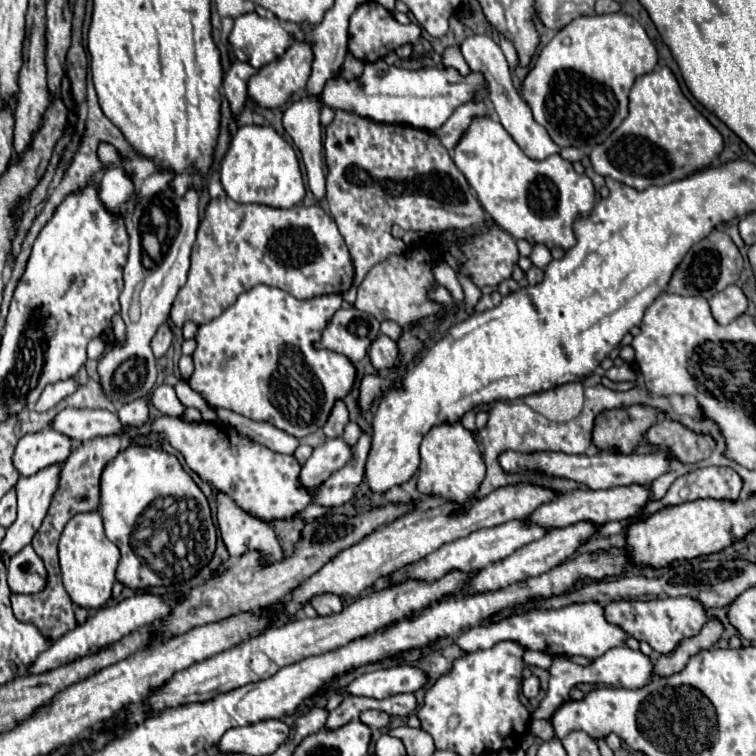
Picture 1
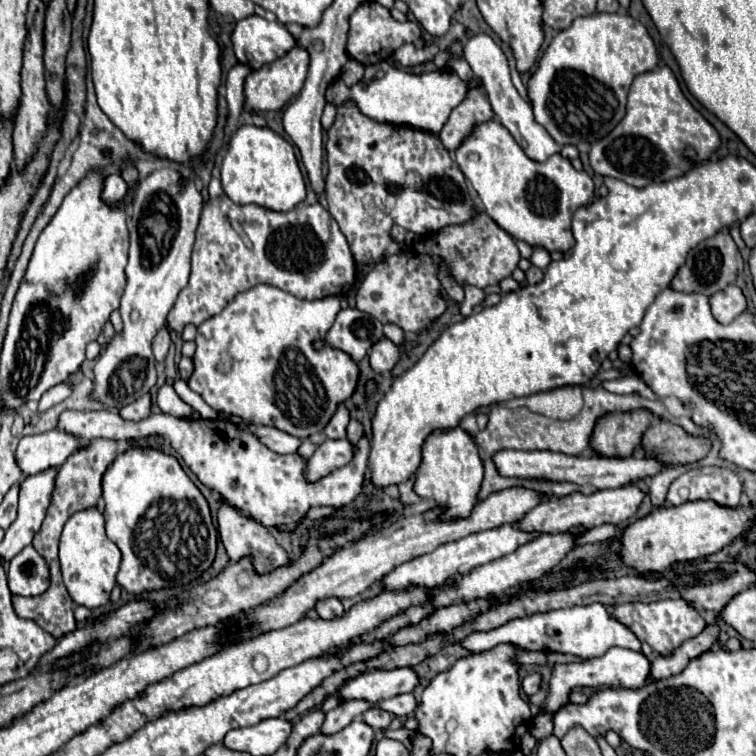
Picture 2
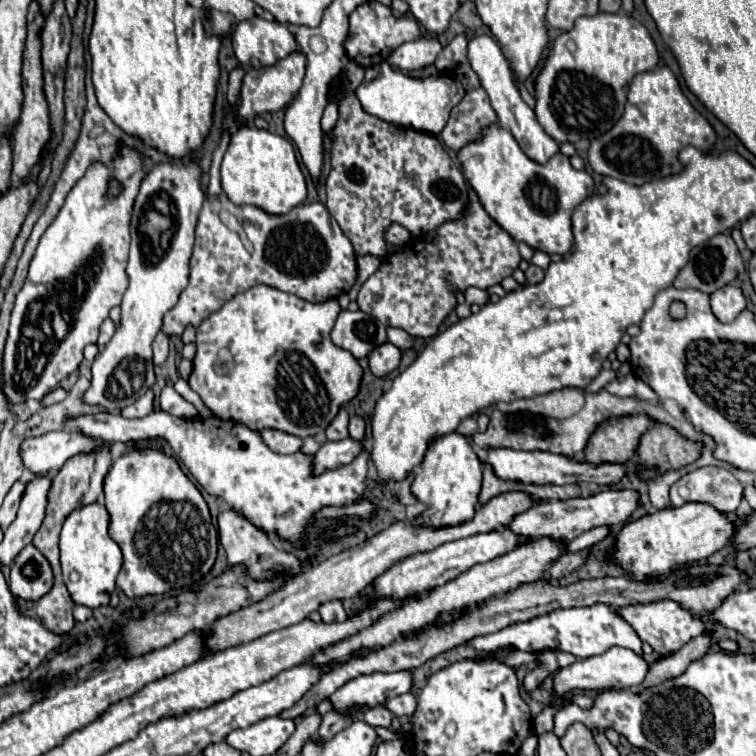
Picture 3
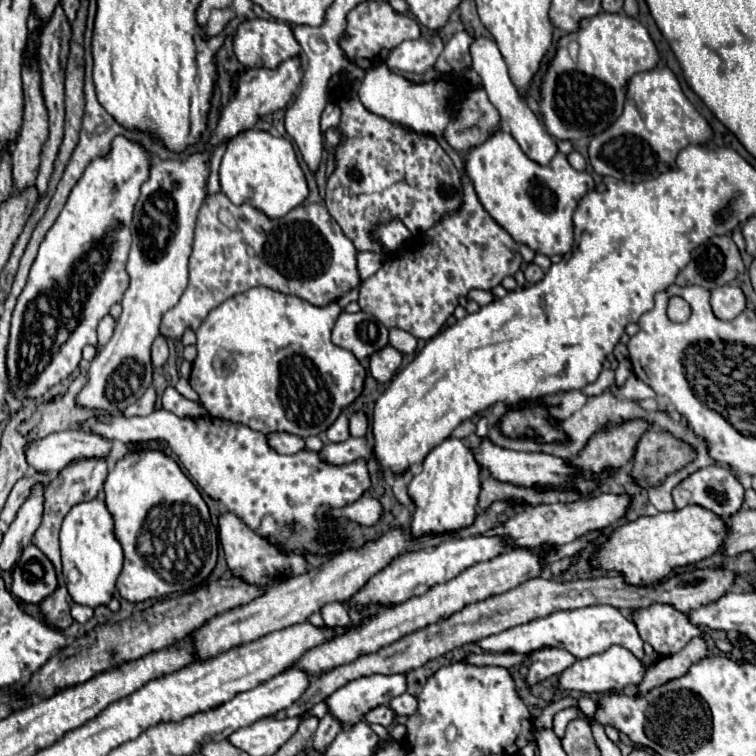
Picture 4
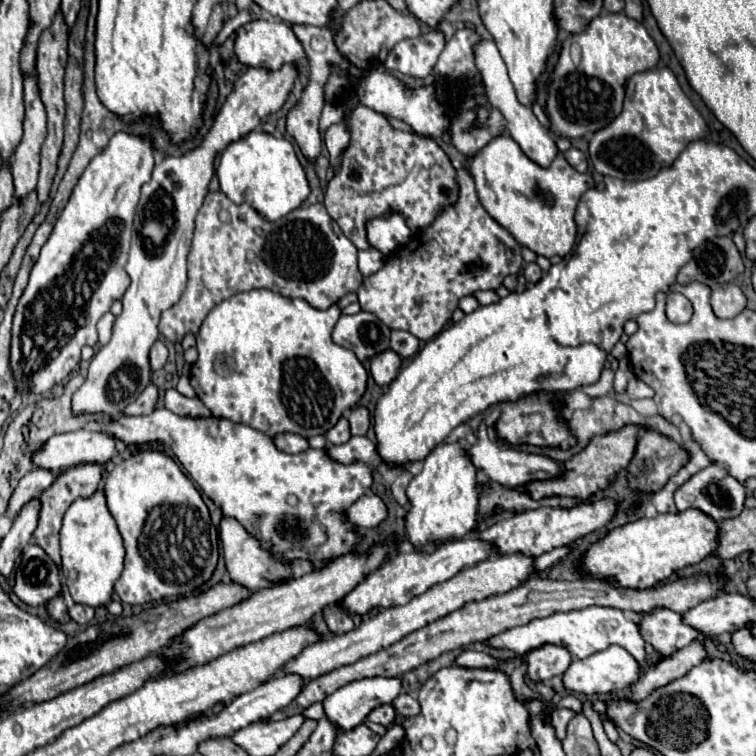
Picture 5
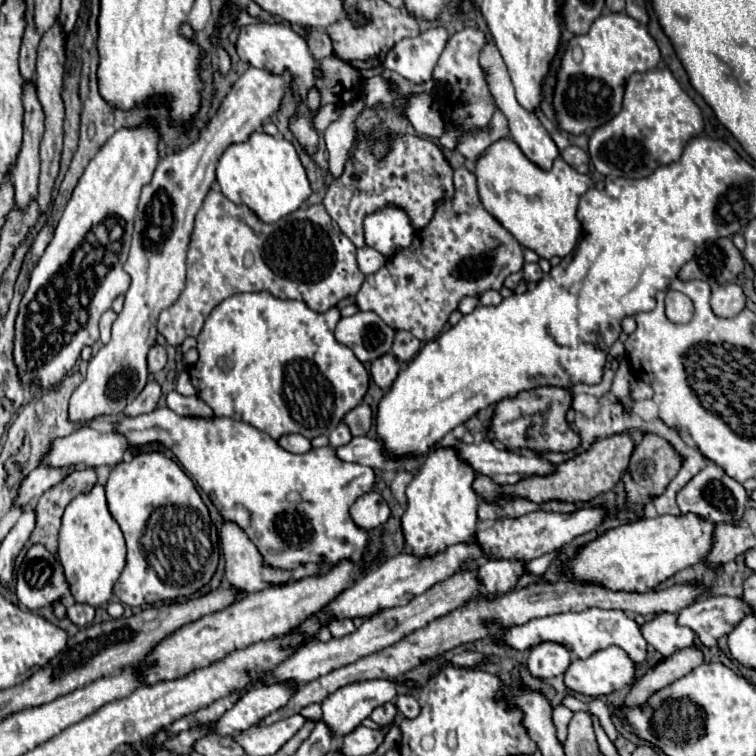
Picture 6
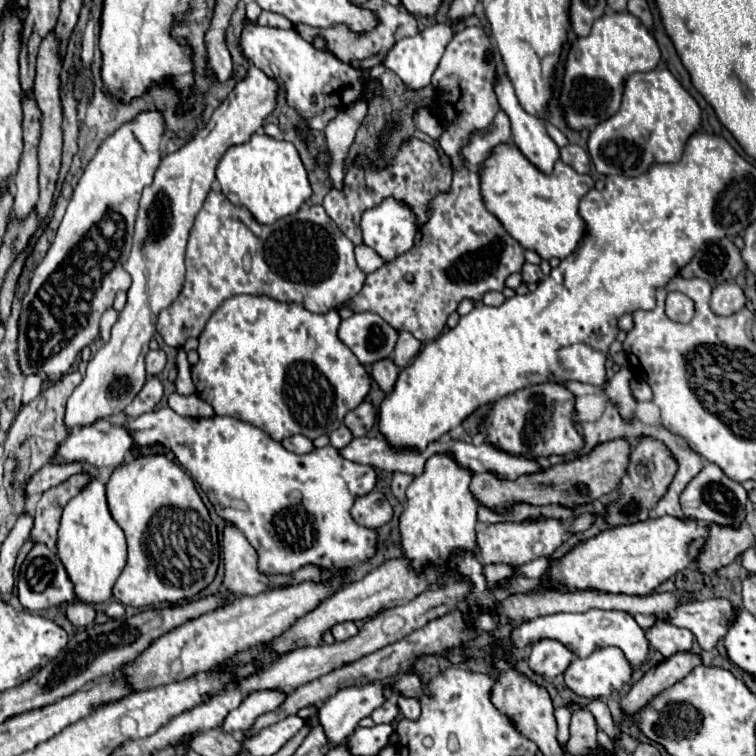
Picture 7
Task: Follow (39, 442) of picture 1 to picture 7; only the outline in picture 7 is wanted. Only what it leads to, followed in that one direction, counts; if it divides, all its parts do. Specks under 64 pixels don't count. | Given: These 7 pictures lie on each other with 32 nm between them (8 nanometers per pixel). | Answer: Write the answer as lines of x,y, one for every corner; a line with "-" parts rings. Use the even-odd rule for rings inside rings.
84,426
72,430
72,434
60,442
60,448
56,448
56,460
52,462
80,462
96,468
116,468
124,462
124,454
132,448
132,444
130,434
120,426
112,426
108,432
100,432
94,426

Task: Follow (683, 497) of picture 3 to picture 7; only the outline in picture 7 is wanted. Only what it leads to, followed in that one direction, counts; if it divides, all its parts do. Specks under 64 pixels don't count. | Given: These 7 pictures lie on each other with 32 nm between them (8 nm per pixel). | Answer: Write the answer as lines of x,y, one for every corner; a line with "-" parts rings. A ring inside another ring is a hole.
706,464
700,474
696,474
690,484
684,488
684,492
680,494
680,508
686,516
690,518
700,518
712,524
722,524
722,526
738,526
742,524
744,516
746,516
746,506
748,502
748,494
742,488
742,484
730,480
716,464

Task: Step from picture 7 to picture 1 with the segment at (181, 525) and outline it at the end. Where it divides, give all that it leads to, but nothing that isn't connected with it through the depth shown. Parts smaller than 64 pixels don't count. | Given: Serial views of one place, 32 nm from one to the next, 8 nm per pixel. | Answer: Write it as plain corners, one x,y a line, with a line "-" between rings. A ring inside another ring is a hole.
130,444
110,460
100,478
100,516
108,540
120,550
116,578
128,588
180,586
212,558
216,528
202,490
174,454

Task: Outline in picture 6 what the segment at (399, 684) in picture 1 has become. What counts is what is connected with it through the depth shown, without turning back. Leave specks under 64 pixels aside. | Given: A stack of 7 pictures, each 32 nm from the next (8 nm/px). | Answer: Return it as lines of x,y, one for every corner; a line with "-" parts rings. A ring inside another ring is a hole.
364,680
336,690
322,702
322,720
330,726
336,738
352,732
370,712
398,694
394,680

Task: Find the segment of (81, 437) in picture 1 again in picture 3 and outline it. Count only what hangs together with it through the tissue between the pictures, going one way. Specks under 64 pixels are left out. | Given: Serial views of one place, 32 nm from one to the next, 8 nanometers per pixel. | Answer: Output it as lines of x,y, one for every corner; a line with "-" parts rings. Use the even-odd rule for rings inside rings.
162,410
152,412
146,418
126,420
120,414
98,412
88,416
72,416
72,420
64,420
64,428
108,442
136,442
160,436
170,442
184,466
210,494
222,498
232,510
240,512
258,528
276,532
292,542
304,536
304,528
308,522
312,522
312,514
316,510
324,506
348,506
356,502
366,488
366,448
350,464
328,470
322,476
312,476
312,456
302,452
290,456
276,454
262,442
258,432
232,420
176,418

